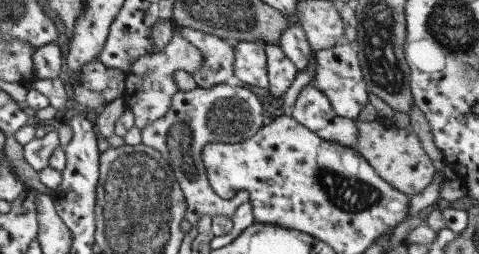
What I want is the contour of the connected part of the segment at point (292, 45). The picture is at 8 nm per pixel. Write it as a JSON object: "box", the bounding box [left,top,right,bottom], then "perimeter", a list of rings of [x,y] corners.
{"box":[279,22,313,72],"perimeter":[[[290,22],[289,28],[281,36],[279,48],[285,57],[295,64],[298,72],[303,71],[309,64],[309,60],[313,58],[312,48],[299,22],[297,24]]]}

